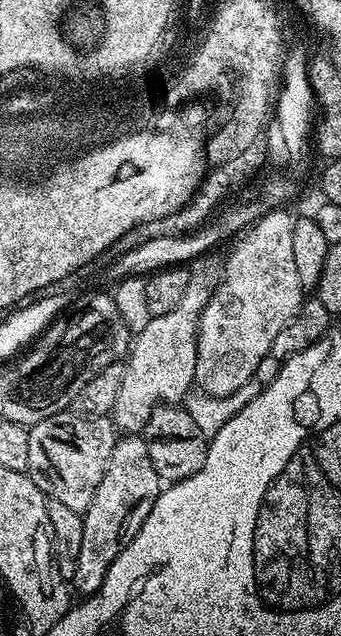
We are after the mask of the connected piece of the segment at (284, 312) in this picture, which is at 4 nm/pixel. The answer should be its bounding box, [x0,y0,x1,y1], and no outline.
[195,214,306,398]

